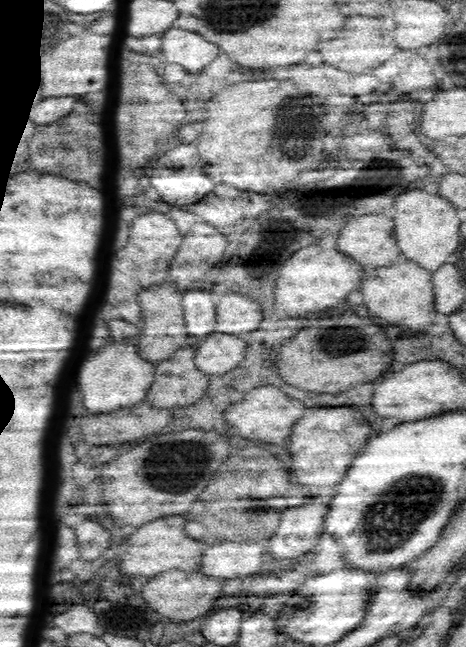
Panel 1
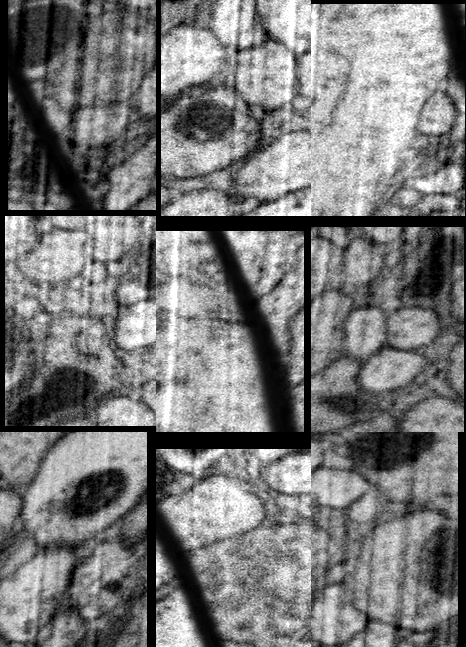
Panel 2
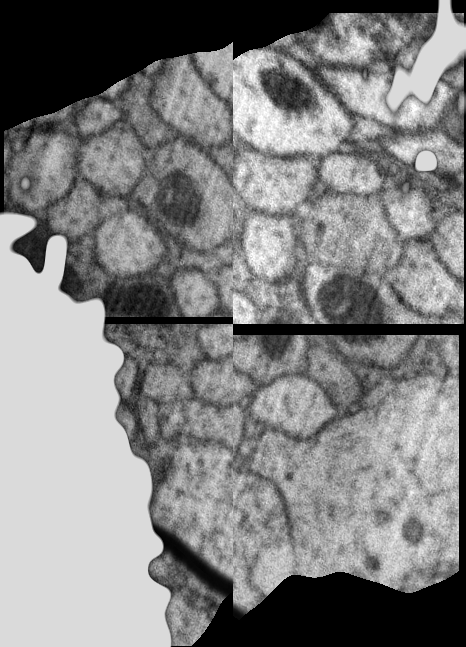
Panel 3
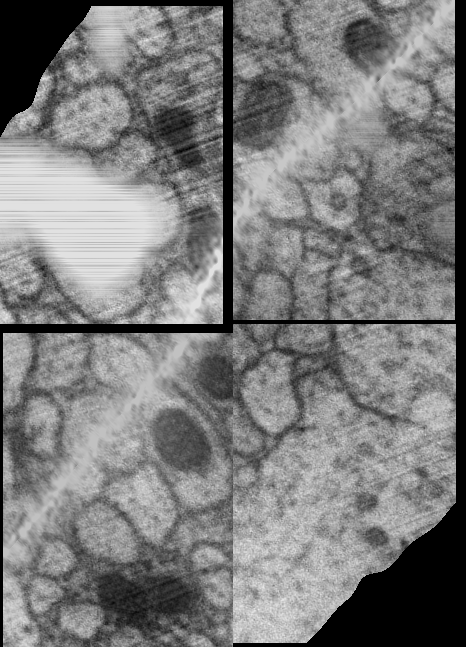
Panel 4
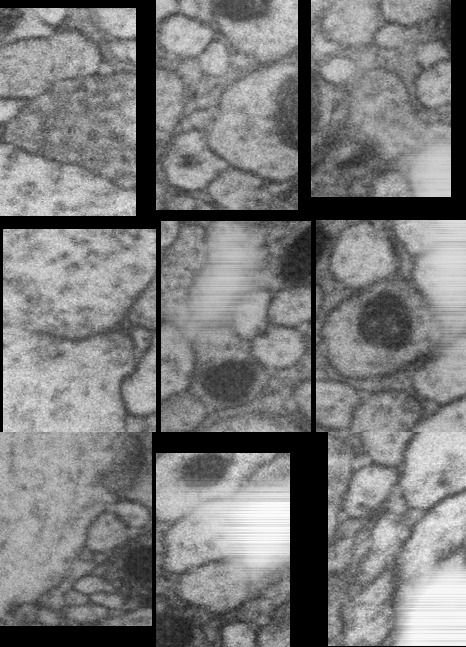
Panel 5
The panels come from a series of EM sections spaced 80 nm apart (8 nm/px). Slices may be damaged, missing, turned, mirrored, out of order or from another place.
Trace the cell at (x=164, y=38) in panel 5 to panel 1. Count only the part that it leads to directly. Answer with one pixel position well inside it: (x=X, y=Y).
(x=191, y=50)

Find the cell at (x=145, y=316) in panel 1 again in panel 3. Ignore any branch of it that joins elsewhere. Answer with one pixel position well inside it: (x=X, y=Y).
(x=224, y=383)

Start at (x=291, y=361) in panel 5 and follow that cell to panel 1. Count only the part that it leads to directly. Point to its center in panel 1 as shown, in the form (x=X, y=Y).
(x=216, y=355)

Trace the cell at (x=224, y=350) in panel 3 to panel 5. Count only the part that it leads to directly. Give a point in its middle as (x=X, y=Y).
(x=249, y=316)

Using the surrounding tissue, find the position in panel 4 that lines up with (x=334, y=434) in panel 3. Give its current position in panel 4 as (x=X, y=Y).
(x=294, y=441)

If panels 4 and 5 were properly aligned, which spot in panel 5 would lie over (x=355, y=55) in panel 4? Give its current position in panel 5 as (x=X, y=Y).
(x=254, y=14)

